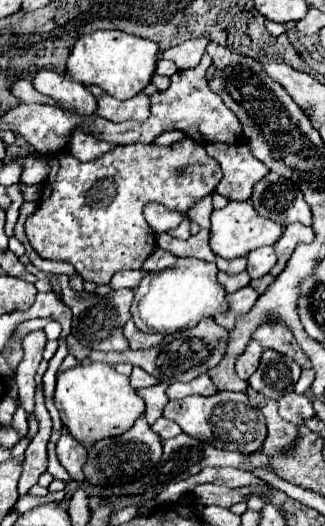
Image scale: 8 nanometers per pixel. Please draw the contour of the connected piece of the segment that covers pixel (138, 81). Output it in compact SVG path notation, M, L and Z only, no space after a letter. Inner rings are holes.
M94 31L76 41L68 57L68 73L82 85L98 85L116 99L138 95L152 79L158 59L158 43L124 31Z

